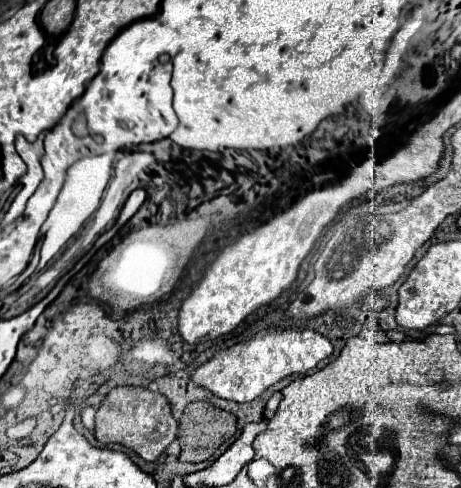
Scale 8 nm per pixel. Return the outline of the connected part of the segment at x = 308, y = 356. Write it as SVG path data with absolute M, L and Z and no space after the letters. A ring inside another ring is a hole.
M268 328L260 330L256 336L240 344L234 344L214 354L208 362L198 366L190 378L218 398L234 402L252 402L278 380L290 374L306 374L330 354L332 344L312 328Z

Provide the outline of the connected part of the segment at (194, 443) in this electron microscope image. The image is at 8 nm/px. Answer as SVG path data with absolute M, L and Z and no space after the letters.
M192 402L184 408L184 414L178 424L178 442L180 442L180 462L204 462L208 460L224 442L236 434L236 416L220 410L208 402Z

